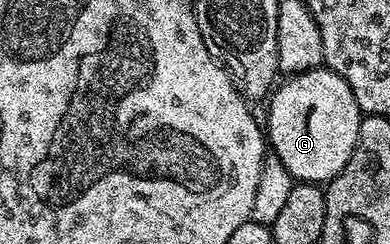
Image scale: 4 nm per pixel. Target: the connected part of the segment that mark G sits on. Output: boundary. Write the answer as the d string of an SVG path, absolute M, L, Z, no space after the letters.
M328 68L304 70L280 86L281 83L268 99L268 145L297 182L327 184L351 160L357 143L363 115L355 96L347 80Z

